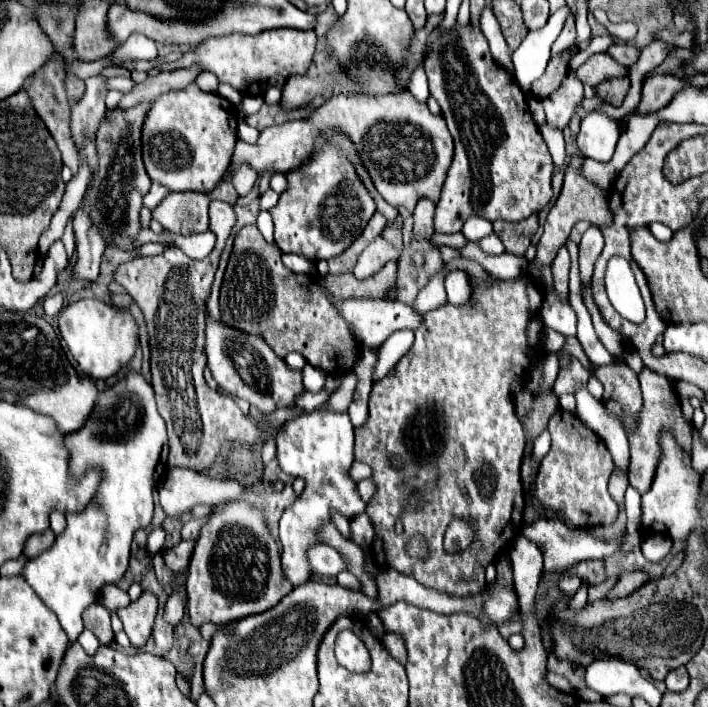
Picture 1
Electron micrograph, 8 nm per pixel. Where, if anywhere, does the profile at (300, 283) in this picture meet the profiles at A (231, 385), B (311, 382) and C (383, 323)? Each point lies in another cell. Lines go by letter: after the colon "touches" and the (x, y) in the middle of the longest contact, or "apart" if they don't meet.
A: touches (253, 334)
B: touches (316, 368)
C: touches (347, 320)

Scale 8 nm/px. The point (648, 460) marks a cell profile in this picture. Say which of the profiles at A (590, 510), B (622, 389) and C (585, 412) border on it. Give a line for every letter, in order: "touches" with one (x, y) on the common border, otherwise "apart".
A: apart
B: touches (641, 405)
C: touches (629, 452)

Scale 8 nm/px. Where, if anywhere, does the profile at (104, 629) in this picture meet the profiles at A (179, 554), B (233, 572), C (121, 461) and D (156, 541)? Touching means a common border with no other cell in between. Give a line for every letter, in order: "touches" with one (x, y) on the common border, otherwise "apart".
A: apart
B: apart
C: touches (83, 611)
D: apart

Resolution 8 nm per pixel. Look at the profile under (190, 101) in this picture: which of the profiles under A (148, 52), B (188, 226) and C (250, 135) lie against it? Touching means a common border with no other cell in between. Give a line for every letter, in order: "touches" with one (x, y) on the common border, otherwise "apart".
A: apart
B: touches (189, 191)
C: touches (236, 129)

